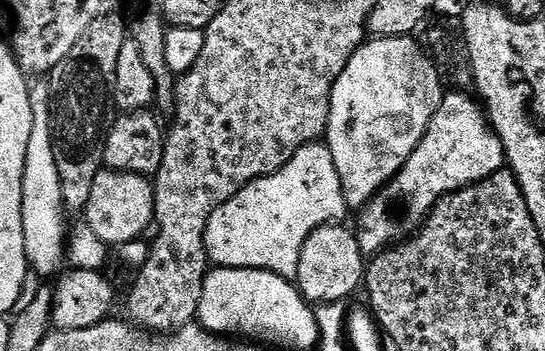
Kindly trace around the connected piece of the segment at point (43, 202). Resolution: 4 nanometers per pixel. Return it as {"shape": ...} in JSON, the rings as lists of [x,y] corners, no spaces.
{"shape":[[[35,86],[30,92],[32,101],[32,137],[28,137],[28,157],[24,165],[24,185],[22,186],[22,216],[24,217],[24,253],[29,270],[38,275],[52,275],[61,272],[67,262],[64,242],[67,240],[68,218],[60,197],[60,173],[56,173],[56,157],[54,156],[54,136],[50,122],[50,88]]]}

